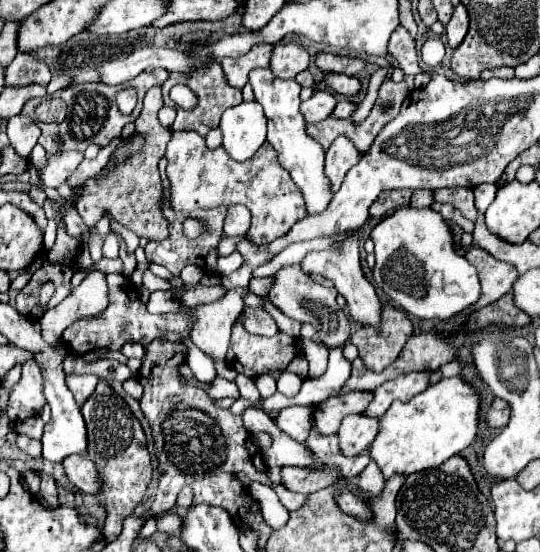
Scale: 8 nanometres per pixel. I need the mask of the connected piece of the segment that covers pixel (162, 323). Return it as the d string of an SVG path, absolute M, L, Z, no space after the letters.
M107 274L107 284L109 284L109 308L95 316L95 318L83 318L71 324L71 342L69 344L71 352L77 356L83 356L95 348L111 348L119 350L125 342L139 342L147 344L149 340L155 338L167 338L167 340L177 340L189 336L189 318L185 314L165 314L165 316L153 316L147 312L145 304L137 298L137 287L121 274Z

